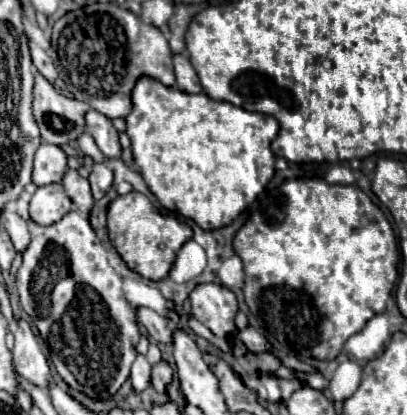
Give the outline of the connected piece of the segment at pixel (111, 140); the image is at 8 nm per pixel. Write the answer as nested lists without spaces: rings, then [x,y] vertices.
[[[90,110],[86,114],[86,132],[96,140],[106,158],[120,158],[122,146],[118,142],[118,130],[114,128],[110,118],[96,110]]]

